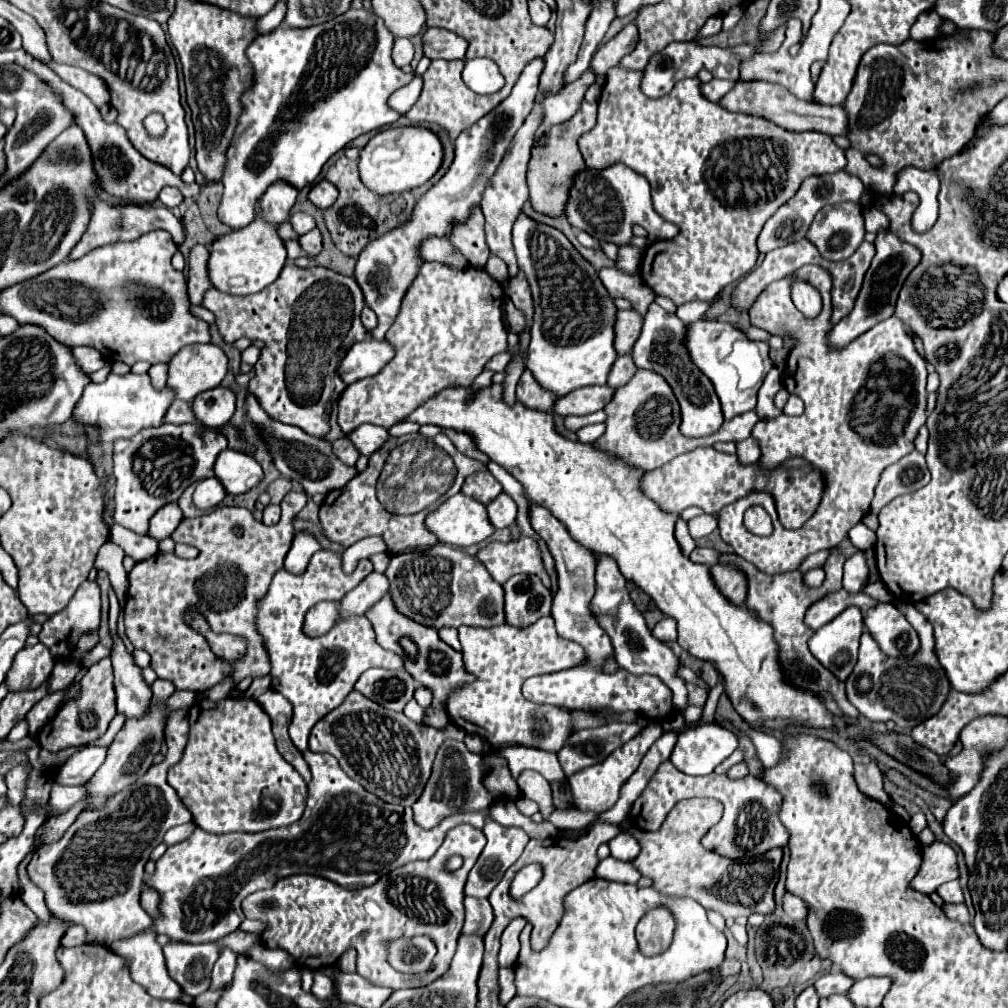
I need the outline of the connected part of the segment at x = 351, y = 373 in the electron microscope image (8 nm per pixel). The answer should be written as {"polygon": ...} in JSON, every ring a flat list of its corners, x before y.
{"polygon":[[362,340,354,344,340,364,340,376,346,384,376,376,392,358,396,350,386,340]]}

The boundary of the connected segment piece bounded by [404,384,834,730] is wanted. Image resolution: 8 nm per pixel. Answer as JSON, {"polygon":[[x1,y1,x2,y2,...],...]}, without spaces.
{"polygon":[[492,384,482,390,446,388,446,392,426,400,404,420,460,430,474,440,478,450,494,460,488,462,486,468,504,486,504,492,516,500,516,524,520,526,522,536,538,540,544,566,552,576,552,592,556,592,558,586,554,562,546,544,530,528,528,498,536,504,544,504,558,520,562,520,574,540,592,552,612,556,626,580,644,590,664,616,678,622,678,644,692,656,706,660,716,668,726,690,732,690,726,692,728,700,748,726,768,730,786,730,790,726,834,730,832,714,826,710,820,696,796,688,784,676,778,662,780,650,772,626,766,620,758,620,758,616,746,606,728,602,714,584,708,566,694,564,682,554,674,538,674,526,680,514,664,512,656,502,644,496,640,488,644,470,632,468,612,454,608,456,608,452,594,444,564,438,556,432,554,416,550,412,526,408,520,402,512,406,506,404,502,384]]}

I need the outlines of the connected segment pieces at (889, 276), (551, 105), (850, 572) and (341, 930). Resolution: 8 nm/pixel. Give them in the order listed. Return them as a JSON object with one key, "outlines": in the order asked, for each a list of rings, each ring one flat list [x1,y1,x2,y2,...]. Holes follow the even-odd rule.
{"outlines":[[[892,230,878,232,874,244,876,244,876,256,874,256,874,260,872,260,872,264,870,264,870,268,866,272,864,286,862,286,862,290,858,294,854,310,844,320,840,320,832,328,832,332,828,334,828,342,834,348,848,346,854,338,858,338,860,334,868,332,878,322,890,318,894,314,896,298,898,298,898,292,900,292,904,280,908,278,908,274,912,272,912,268,916,268,916,264,920,262,920,250,916,250,916,246,900,240]],[[586,70,580,80,564,86,562,92,552,94,548,100,544,100,544,124,538,128,538,136,544,130,548,130,552,124,558,124,558,122,572,118,574,112,578,110,580,102,584,100,584,92,588,90,588,86,594,80,596,80,596,76,590,70]],[[856,552,844,564,844,588,850,592,858,592,866,580,868,580,866,552]],[[462,824,452,828,448,836,444,836,442,846,430,860,408,862,384,874,376,884,368,888,346,890,334,882,328,882,326,878,298,874,288,876,286,880,278,880,276,886,270,890,250,894,242,902,242,910,246,918,260,918,268,922,270,928,262,936,264,946,286,950,290,956,294,956,300,968,320,970,332,966,348,948,356,948,356,972,372,984,388,986,394,990,404,984,406,974,396,972,386,962,386,942,390,938,424,934,432,940,438,940,440,960,432,962,430,972,430,982,434,982,449,969,452,956,456,952,456,940,464,926,464,884,484,844,486,838,478,828],[452,854,460,854,464,858,464,864,456,872,444,872,442,864],[284,886,288,886,286,896,282,894],[270,902,272,914,270,908,264,908]]]}

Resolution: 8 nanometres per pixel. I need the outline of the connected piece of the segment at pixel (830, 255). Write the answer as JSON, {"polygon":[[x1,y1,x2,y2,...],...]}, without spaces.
{"polygon":[[852,202,830,204,816,214,808,240,820,250,826,260,850,258,864,240,864,216,862,206]]}

